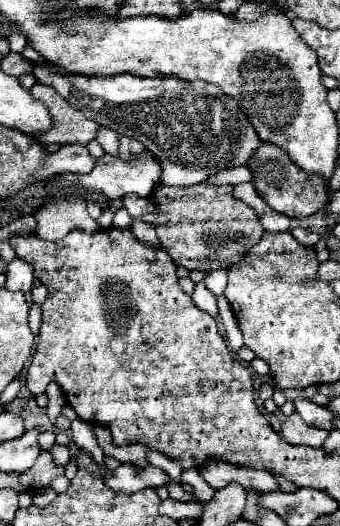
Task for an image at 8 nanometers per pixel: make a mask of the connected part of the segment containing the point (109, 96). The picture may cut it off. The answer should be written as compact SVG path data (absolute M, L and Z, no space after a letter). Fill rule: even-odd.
M33 62L33 74L37 82L49 84L57 88L59 94L67 102L73 102L77 110L83 110L87 118L93 118L95 122L101 122L103 126L117 130L121 136L129 134L143 142L149 152L153 152L161 166L161 182L167 186L193 186L205 182L209 176L217 174L219 170L233 168L239 164L245 164L249 154L261 144L257 132L253 130L247 116L241 112L241 108L233 102L233 98L225 96L217 86L201 82L201 80L179 80L173 76L155 76L155 78L143 78L133 74L121 74L113 78L87 78L87 76L75 76L75 74L57 74L49 68L49 64Z

